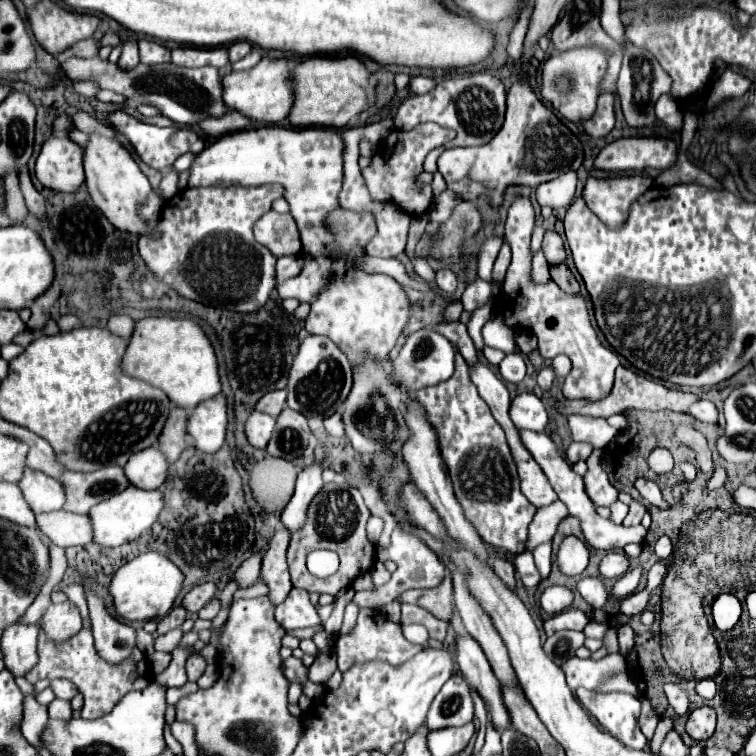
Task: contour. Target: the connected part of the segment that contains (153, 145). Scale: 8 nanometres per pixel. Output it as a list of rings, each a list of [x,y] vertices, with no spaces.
[[[118,110],[118,112],[108,112],[108,114],[104,116],[104,120],[106,120],[116,132],[120,132],[120,134],[126,136],[126,140],[134,146],[136,154],[140,156],[140,160],[142,160],[144,164],[148,164],[150,168],[156,168],[156,170],[166,170],[166,168],[170,168],[170,166],[176,162],[176,158],[180,158],[180,156],[186,154],[186,152],[196,152],[196,154],[198,154],[198,152],[202,152],[202,150],[206,148],[202,136],[200,136],[196,130],[188,128],[188,126],[158,128],[158,126],[144,124],[144,122],[140,122],[140,120],[132,118],[132,116],[128,116],[128,114],[120,112],[120,110]]]

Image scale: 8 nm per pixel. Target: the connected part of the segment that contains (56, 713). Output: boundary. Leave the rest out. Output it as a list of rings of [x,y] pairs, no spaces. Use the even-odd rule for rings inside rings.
[[[56,698],[56,700],[48,706],[48,710],[50,710],[50,718],[54,718],[54,720],[64,720],[64,722],[68,722],[68,720],[72,718],[72,708],[70,708],[70,702],[66,702],[66,700]]]

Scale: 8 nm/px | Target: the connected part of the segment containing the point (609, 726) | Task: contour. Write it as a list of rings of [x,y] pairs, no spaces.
[[[578,688],[576,696],[584,710],[588,710],[598,720],[598,724],[622,744],[636,750],[646,748],[648,740],[638,728],[640,700],[636,696],[626,692],[594,694],[586,688]]]

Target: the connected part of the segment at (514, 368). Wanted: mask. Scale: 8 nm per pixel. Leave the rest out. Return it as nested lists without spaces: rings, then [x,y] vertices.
[[[520,352],[516,354],[508,354],[502,364],[500,364],[500,376],[504,378],[504,382],[512,382],[512,384],[518,384],[524,380],[526,376],[526,364],[524,364],[524,358]]]

